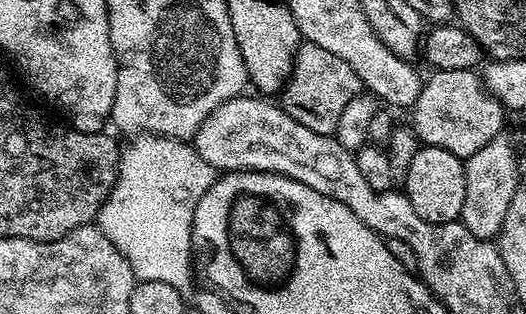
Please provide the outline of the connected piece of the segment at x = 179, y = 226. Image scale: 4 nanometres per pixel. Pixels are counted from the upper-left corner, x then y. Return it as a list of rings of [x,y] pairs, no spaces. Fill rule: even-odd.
[[[151,134],[138,138],[142,139],[121,148],[118,179],[106,202],[98,210],[96,226],[106,234],[108,241],[112,241],[112,245],[116,245],[116,249],[120,249],[120,253],[124,253],[139,280],[164,281],[164,285],[172,285],[172,289],[186,293],[189,292],[190,282],[196,279],[192,266],[194,210],[196,205],[200,205],[200,197],[204,197],[214,183],[216,172],[189,142]]]

